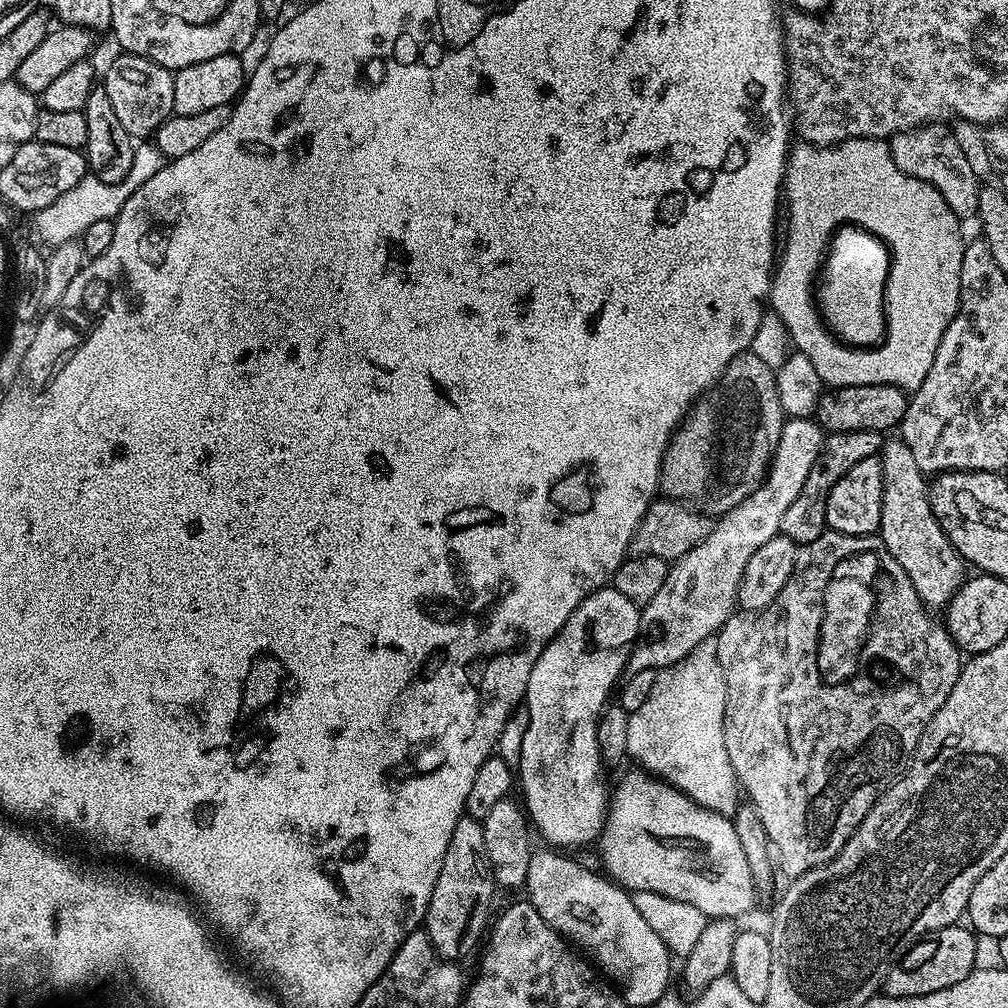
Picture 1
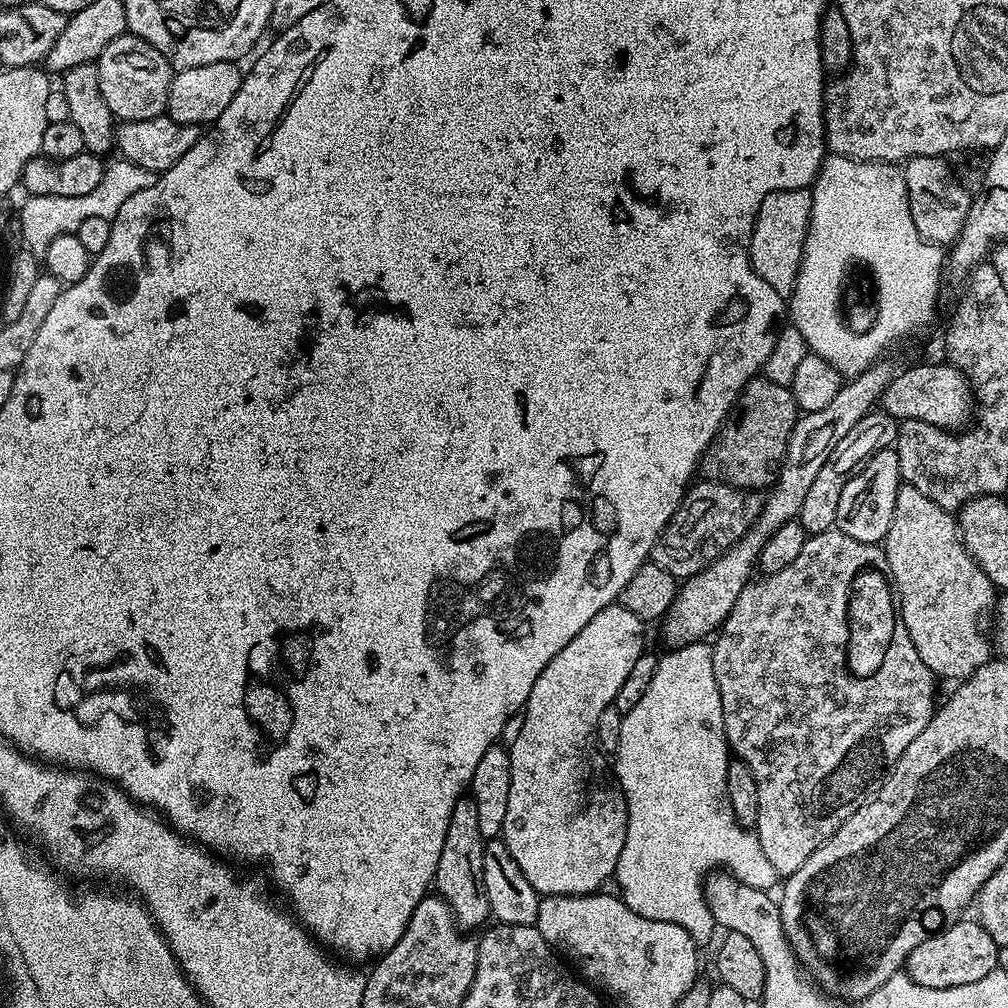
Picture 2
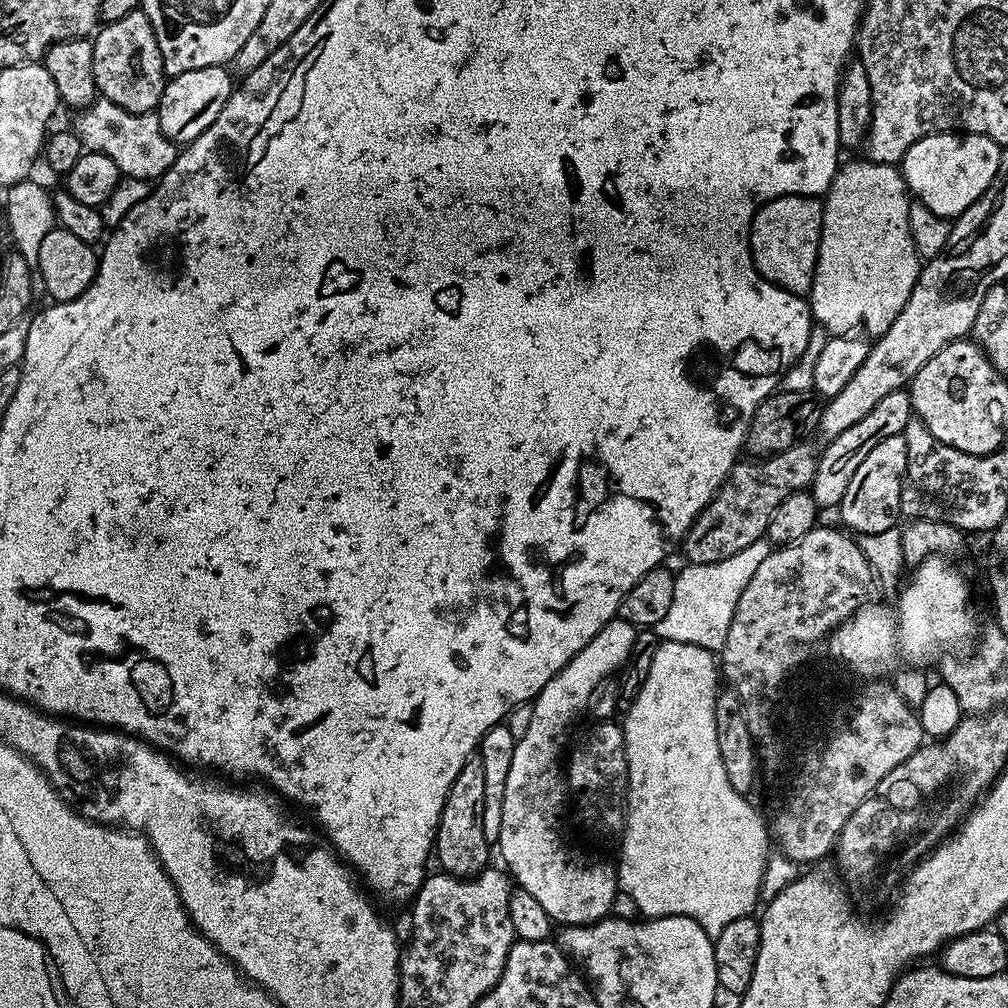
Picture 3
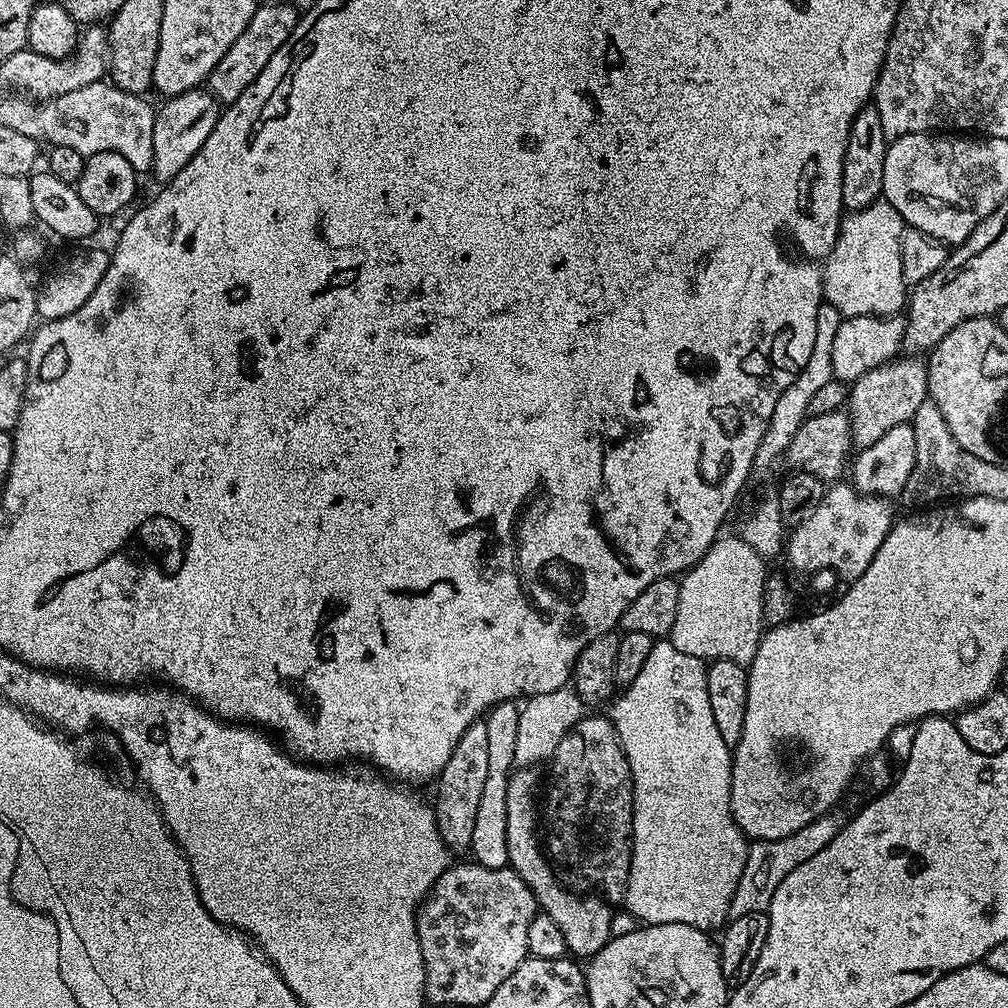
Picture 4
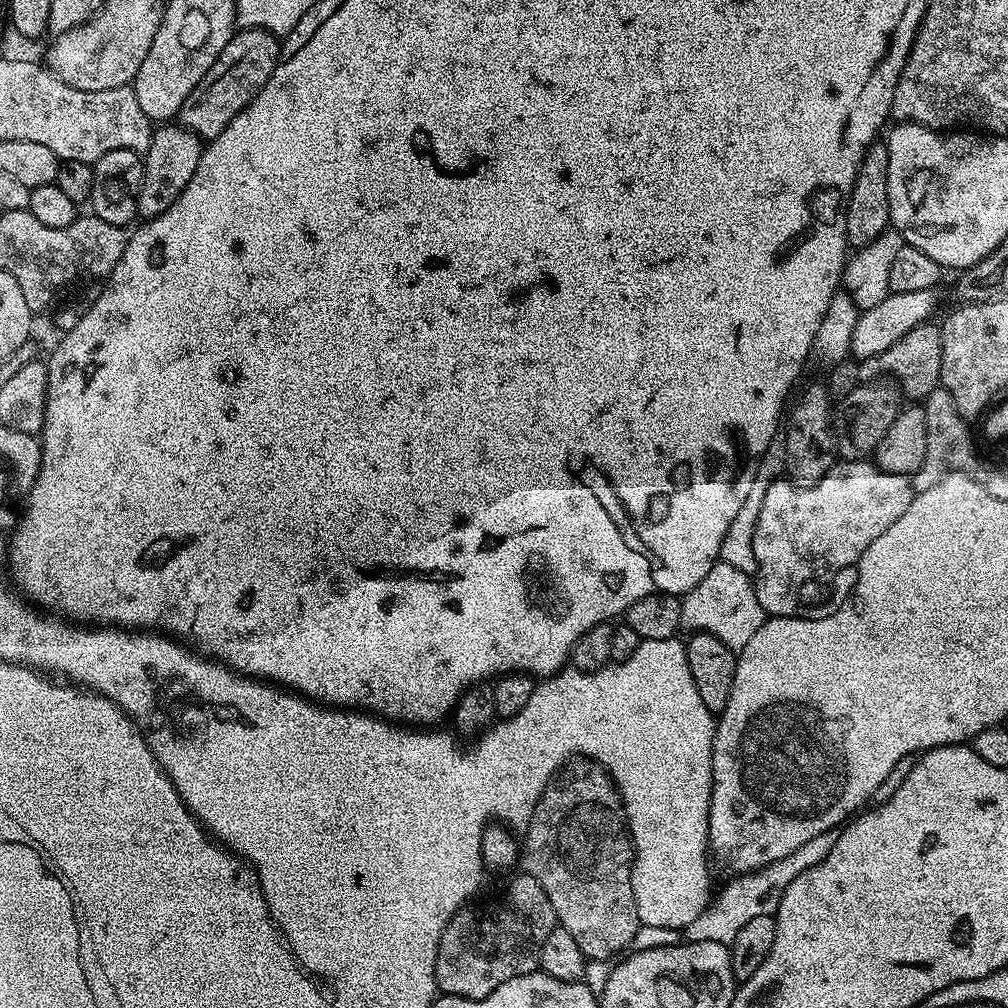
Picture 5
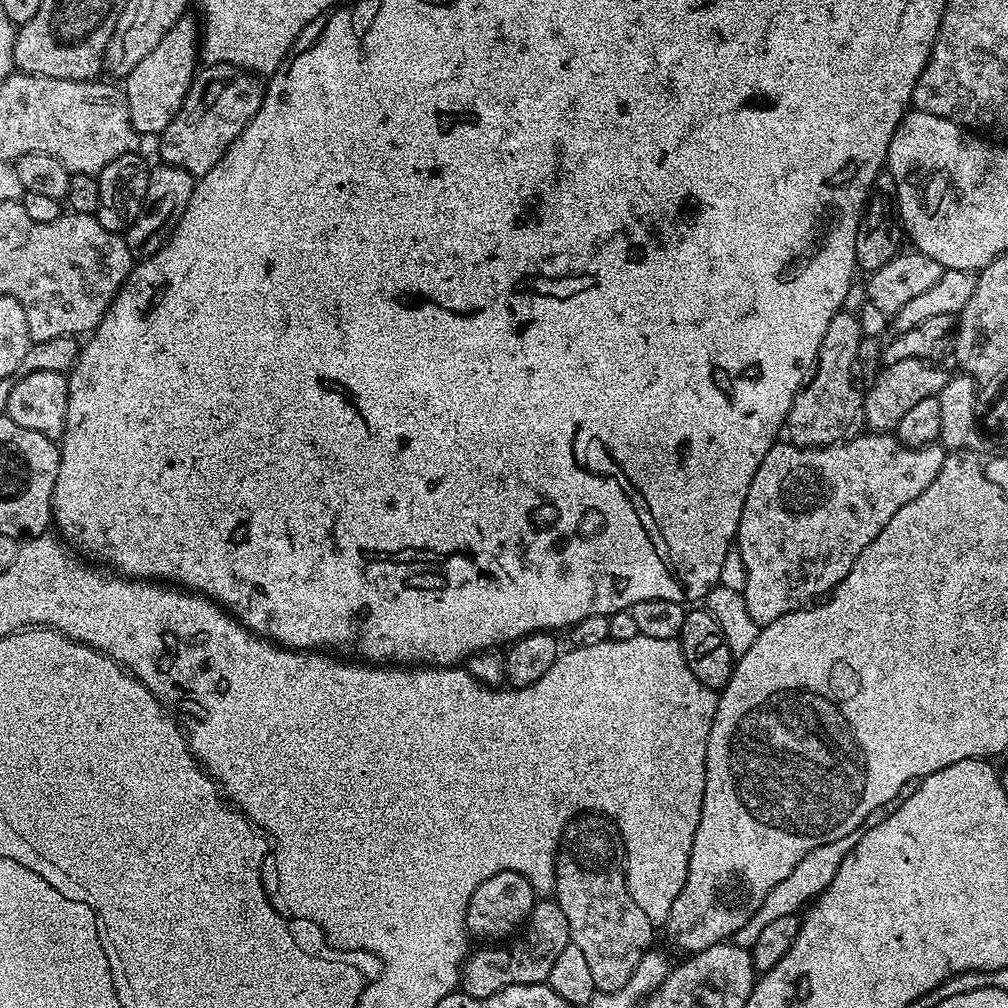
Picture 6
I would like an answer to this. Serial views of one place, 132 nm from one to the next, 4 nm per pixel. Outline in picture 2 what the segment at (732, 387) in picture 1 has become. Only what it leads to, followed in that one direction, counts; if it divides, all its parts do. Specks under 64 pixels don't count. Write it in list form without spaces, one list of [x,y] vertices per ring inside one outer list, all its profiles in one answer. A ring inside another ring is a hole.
[[[757,374],[749,380],[736,401],[733,422],[725,422],[704,452],[702,472],[709,480],[733,484],[736,488],[764,490],[775,484],[781,464],[784,463],[786,446],[798,419],[796,400],[792,389],[778,385]]]

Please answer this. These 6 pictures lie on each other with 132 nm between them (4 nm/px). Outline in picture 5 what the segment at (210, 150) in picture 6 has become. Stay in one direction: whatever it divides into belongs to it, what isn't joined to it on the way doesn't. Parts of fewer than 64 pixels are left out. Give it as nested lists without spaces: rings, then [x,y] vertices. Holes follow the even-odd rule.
[[[245,28],[230,38],[226,50],[218,54],[218,62],[206,70],[206,78],[190,90],[190,98],[182,106],[179,123],[188,128],[201,141],[218,138],[226,126],[262,89],[268,85],[273,70],[282,59],[282,44],[272,33],[261,28]]]

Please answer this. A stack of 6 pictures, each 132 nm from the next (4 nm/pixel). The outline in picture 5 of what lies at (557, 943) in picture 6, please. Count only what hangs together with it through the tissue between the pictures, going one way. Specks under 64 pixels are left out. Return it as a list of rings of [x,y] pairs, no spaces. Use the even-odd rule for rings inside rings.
[[[523,874],[517,876],[517,880],[509,882],[504,897],[497,904],[488,904],[485,908],[459,908],[446,926],[438,942],[436,959],[436,987],[443,995],[461,996],[467,1000],[486,998],[486,994],[494,994],[502,982],[510,982],[510,978],[518,978],[539,969],[542,942],[546,942],[550,930],[558,927],[554,906],[550,906],[550,898],[546,898],[546,890],[542,890],[538,878]]]

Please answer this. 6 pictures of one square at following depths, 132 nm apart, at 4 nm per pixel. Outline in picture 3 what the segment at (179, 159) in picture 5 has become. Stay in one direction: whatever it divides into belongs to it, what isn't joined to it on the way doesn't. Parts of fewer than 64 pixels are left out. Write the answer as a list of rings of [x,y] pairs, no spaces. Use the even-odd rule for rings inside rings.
[[[222,64],[202,66],[202,70],[186,70],[186,74],[178,74],[165,83],[155,114],[166,138],[178,146],[187,146],[206,130],[206,126],[210,126],[210,122],[214,122],[214,118],[218,118],[218,114],[222,114],[222,106],[226,106],[234,87],[233,73],[228,70]]]

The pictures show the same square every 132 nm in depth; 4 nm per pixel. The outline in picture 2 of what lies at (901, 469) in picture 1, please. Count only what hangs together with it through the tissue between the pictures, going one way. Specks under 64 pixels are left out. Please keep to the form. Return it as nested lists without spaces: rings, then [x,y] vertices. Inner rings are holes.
[[[903,483],[890,528],[882,541],[898,599],[898,613],[918,658],[937,678],[967,680],[993,655],[990,636],[980,632],[984,615],[995,607],[997,591],[965,548],[955,515]]]

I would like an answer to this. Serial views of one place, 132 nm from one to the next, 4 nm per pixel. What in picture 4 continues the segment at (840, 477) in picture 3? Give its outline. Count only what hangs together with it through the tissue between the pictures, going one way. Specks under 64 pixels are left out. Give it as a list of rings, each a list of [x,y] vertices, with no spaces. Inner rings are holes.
[[[912,359],[916,360],[890,360],[851,381],[846,411],[852,421],[852,443],[857,449],[874,446],[886,430],[894,430],[894,426],[907,424],[921,415],[920,407],[929,399],[928,366],[923,359]]]

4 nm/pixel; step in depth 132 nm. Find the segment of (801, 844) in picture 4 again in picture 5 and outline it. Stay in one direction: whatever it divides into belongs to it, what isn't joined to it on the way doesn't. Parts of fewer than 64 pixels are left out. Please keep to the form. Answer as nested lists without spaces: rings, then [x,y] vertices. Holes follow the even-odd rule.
[[[824,834],[810,839],[805,845],[780,858],[777,862],[768,863],[766,867],[760,868],[757,872],[746,872],[737,875],[734,881],[728,883],[720,892],[709,901],[709,906],[703,912],[701,919],[704,924],[702,938],[708,942],[731,945],[737,937],[738,930],[746,926],[751,919],[756,917],[773,916],[781,904],[782,896],[787,886],[798,878],[803,870],[808,870],[823,862],[827,852],[824,852]]]

